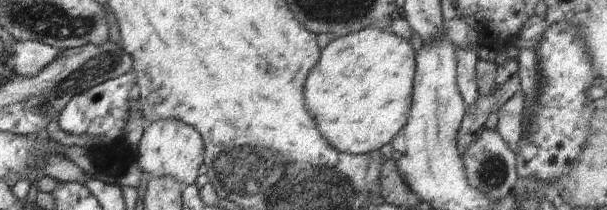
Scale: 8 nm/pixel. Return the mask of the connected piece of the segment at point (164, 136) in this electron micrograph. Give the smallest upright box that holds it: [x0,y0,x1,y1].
[136,119,204,186]

